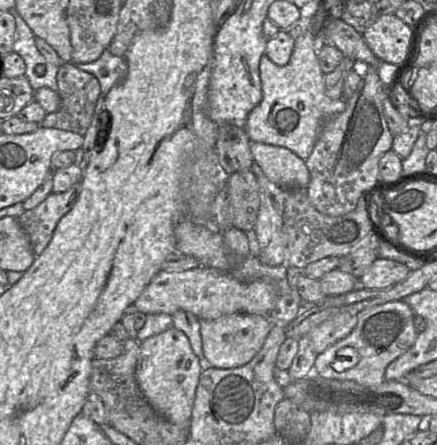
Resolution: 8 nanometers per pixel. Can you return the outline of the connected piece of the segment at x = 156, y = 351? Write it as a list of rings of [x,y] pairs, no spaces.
[[[173,326],[140,343],[135,369],[138,387],[150,405],[173,424],[190,424],[200,372],[199,359],[189,339]]]

